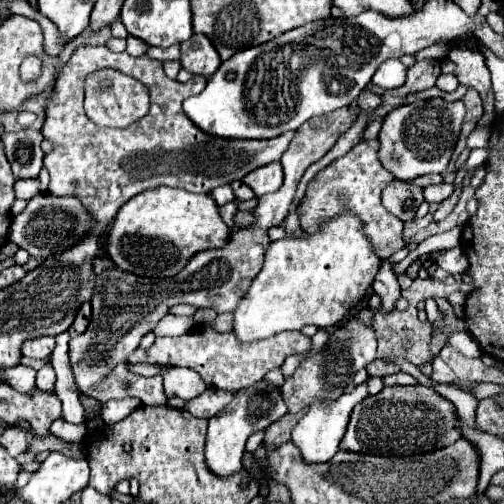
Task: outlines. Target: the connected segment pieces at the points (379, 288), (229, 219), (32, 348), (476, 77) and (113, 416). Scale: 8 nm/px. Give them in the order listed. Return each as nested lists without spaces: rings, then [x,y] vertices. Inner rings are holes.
[[[388,258],[382,260],[380,270],[378,270],[376,278],[374,278],[372,290],[382,296],[382,310],[384,312],[392,310],[394,302],[400,298],[400,284],[398,284],[398,278],[394,274],[394,264],[390,264]]]
[[[228,202],[228,204],[220,206],[220,216],[222,216],[222,220],[226,220],[226,226],[228,226],[228,228],[234,226],[236,210],[238,210],[238,208],[236,208],[236,202]]]
[[[36,338],[32,342],[24,342],[22,346],[22,354],[28,358],[40,358],[40,360],[48,360],[54,352],[56,340],[54,338]]]
[[[454,48],[450,50],[448,58],[452,62],[456,62],[458,66],[458,80],[464,86],[474,86],[478,90],[478,94],[482,96],[484,102],[484,112],[490,114],[496,110],[496,100],[494,100],[494,92],[492,92],[492,84],[490,84],[490,72],[484,64],[484,56],[480,52],[474,50],[460,50]]]
[[[124,398],[124,400],[108,400],[102,404],[100,416],[106,424],[116,424],[122,418],[126,418],[134,408],[138,408],[142,402],[136,398]]]

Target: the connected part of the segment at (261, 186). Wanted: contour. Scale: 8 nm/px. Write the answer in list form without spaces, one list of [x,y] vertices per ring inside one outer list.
[[[270,162],[266,166],[260,166],[258,170],[248,172],[242,178],[244,184],[248,184],[256,196],[264,196],[270,192],[276,192],[282,182],[284,182],[284,172],[282,172],[282,164],[280,162]]]

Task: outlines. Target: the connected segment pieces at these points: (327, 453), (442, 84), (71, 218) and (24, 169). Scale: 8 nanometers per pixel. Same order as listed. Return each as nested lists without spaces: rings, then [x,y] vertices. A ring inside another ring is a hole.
[[[360,384],[352,392],[342,394],[338,400],[324,400],[324,398],[312,400],[308,412],[302,416],[302,420],[292,430],[292,442],[300,448],[306,462],[326,462],[338,452],[342,436],[350,420],[350,414],[352,414],[352,408],[366,396],[368,396],[366,384]]]
[[[440,74],[436,80],[436,88],[440,88],[442,92],[454,92],[459,82],[454,74]]]
[[[42,194],[32,198],[28,206],[12,220],[8,240],[18,244],[20,248],[26,248],[30,256],[46,258],[46,254],[66,250],[68,246],[72,246],[72,242],[78,242],[82,234],[86,234],[88,226],[90,226],[88,212],[84,212],[76,198],[56,198],[52,194]]]
[[[20,130],[2,134],[4,152],[16,180],[34,180],[42,170],[42,134],[36,130]]]

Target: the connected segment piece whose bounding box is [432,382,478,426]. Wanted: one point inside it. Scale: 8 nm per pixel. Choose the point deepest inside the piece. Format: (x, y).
(464, 402)

